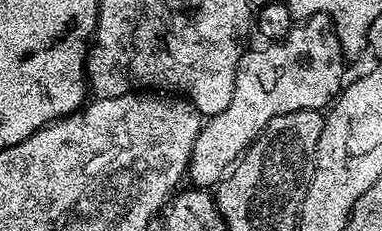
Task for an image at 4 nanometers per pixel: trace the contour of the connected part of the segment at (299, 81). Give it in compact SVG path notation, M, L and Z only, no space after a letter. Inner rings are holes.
M329 16L302 20L283 39L261 47L265 48L246 51L242 56L227 110L208 117L195 138L187 176L194 180L192 183L198 189L209 190L220 184L271 118L299 110L315 112L324 109L332 105L342 91L341 79L345 76L347 57L341 51L341 43Z

